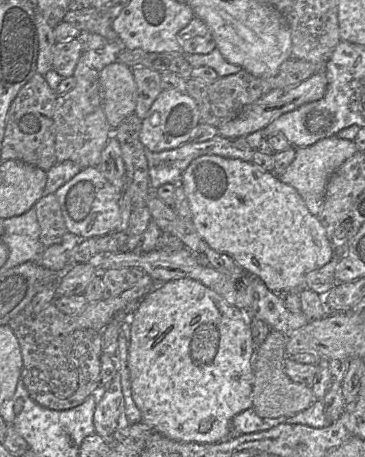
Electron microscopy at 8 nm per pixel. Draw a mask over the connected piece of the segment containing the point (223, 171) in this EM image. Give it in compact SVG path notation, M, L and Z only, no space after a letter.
M204 155L186 168L180 185L189 201L192 222L199 236L210 248L229 255L244 270L258 276L274 293L303 289L306 274L323 267L334 256L318 218L309 212L297 190L280 181L274 172L241 159Z

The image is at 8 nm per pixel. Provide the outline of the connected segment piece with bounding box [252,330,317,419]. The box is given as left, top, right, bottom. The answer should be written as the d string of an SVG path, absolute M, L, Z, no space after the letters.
M271 330L265 341L255 348L252 409L261 418L291 417L309 408L317 400L309 385L293 382L284 372L287 338L281 332Z

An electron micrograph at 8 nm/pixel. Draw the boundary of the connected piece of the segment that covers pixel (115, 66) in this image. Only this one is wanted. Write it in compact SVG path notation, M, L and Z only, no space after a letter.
M114 62L100 71L99 81L107 121L116 129L136 108L137 87L132 69Z

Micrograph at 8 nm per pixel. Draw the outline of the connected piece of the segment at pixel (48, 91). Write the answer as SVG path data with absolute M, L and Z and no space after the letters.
M38 73L20 89L7 113L7 124L2 141L1 160L20 160L46 172L56 163L54 104L57 94L45 77Z

